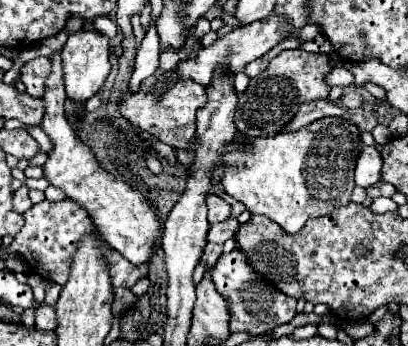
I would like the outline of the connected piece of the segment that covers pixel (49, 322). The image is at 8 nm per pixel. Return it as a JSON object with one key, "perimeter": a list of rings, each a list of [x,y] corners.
{"perimeter":[[[39,305],[37,313],[35,313],[35,327],[39,329],[55,329],[57,327],[57,313],[51,305]]]}

